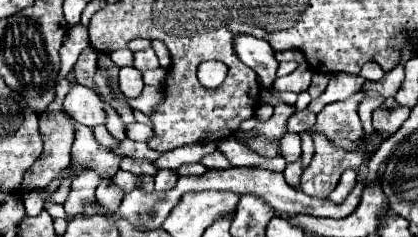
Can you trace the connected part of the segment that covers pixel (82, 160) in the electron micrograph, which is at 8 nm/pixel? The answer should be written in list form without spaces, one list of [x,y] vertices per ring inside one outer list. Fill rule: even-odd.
[[[75,123],[75,143],[73,143],[73,149],[71,149],[71,167],[73,169],[61,181],[59,189],[51,195],[51,201],[65,203],[65,199],[69,195],[71,181],[77,173],[91,169],[99,177],[111,177],[119,171],[121,159],[123,159],[121,155],[117,155],[111,149],[105,149],[103,145],[97,143],[91,127]]]

